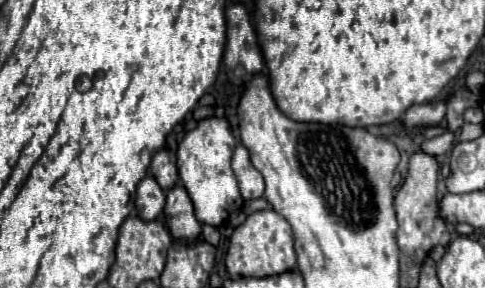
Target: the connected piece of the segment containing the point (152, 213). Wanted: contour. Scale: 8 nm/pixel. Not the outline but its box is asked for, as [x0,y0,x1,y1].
[134,175,166,221]

